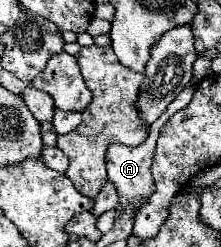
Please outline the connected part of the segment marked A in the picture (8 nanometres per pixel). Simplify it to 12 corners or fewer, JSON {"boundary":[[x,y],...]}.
{"boundary":[[189,82],[139,147],[111,145],[107,177],[119,211],[133,215],[155,191],[153,151],[161,127],[193,98]]}

